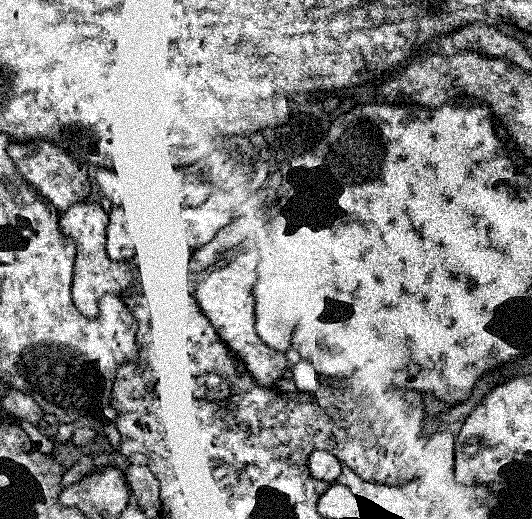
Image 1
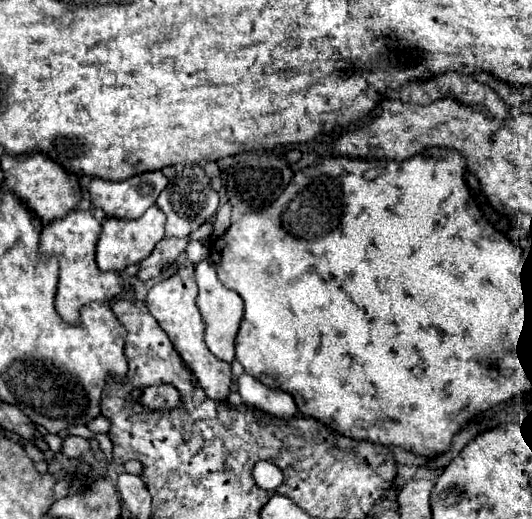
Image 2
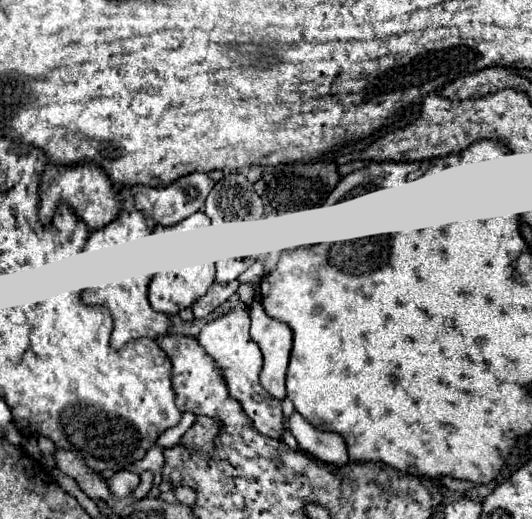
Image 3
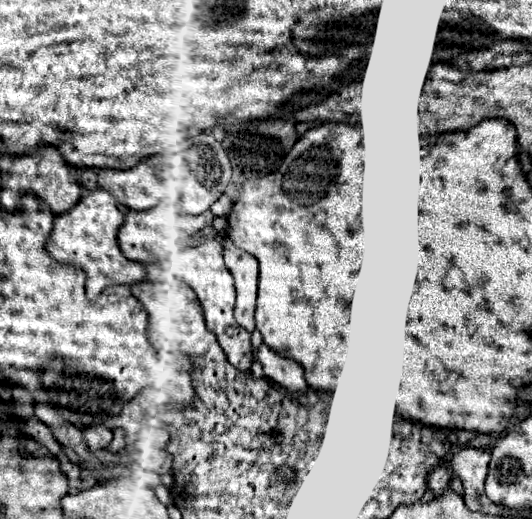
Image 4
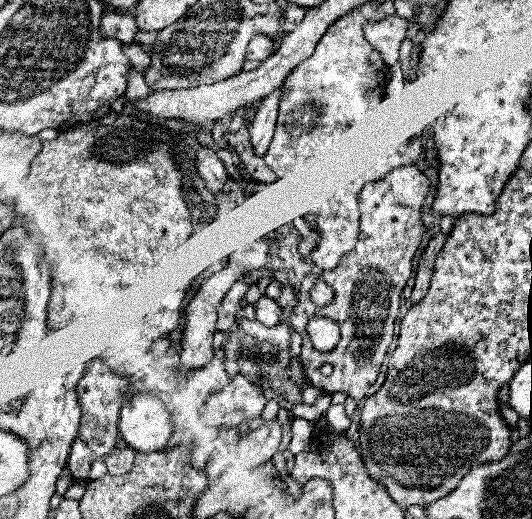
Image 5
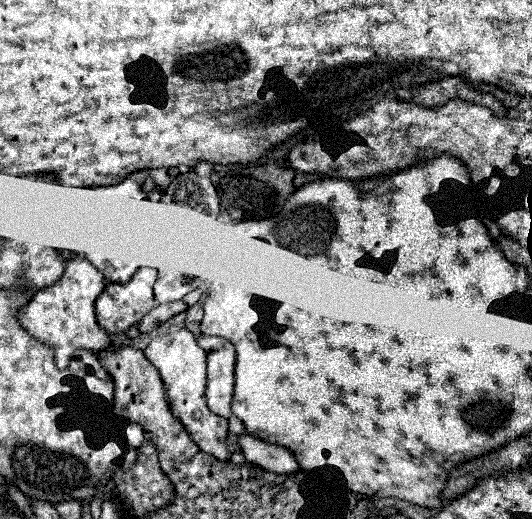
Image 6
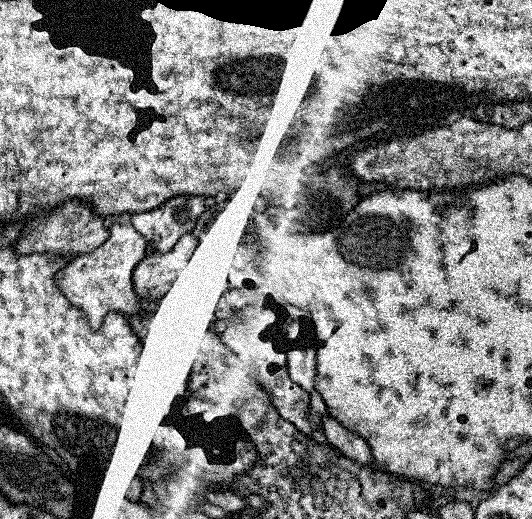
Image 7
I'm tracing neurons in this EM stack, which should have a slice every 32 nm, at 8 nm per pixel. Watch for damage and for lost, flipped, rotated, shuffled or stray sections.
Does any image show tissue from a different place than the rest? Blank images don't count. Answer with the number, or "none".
5

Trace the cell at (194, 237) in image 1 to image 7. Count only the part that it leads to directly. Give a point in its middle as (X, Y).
(156, 276)

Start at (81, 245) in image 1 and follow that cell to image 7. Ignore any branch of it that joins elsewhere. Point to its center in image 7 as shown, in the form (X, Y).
(100, 281)

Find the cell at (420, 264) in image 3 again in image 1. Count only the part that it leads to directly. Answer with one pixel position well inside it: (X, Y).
(411, 238)

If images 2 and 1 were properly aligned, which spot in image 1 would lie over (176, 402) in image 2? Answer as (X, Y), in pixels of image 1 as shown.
(218, 392)

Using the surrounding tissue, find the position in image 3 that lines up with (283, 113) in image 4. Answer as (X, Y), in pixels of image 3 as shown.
(322, 157)

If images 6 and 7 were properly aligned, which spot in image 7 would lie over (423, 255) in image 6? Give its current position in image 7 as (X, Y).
(508, 274)

